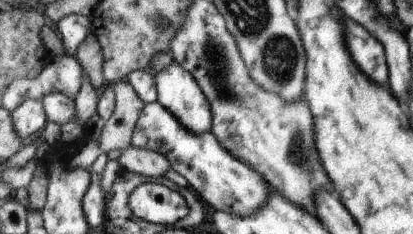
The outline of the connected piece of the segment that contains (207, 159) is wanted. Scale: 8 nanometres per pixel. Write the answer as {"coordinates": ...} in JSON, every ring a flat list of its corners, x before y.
{"coordinates":[[157,101,141,109,133,129,131,147,161,153,169,161,171,169,181,173,187,179,189,189,205,205,211,205,215,211,249,217,267,201,267,185,263,183,263,177,257,171,253,171,249,165,233,157,231,151,227,151,211,131,205,131,199,135,187,131,175,119,175,115,171,115]]}

